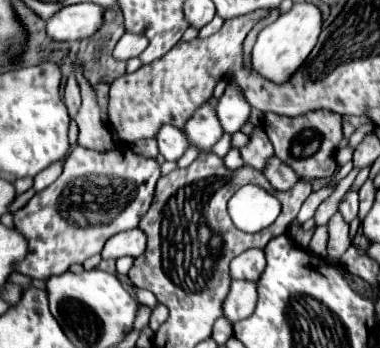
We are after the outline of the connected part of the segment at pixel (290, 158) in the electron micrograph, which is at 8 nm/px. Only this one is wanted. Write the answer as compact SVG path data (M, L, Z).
M309 111L299 117L283 117L275 113L267 113L263 119L265 133L269 135L269 141L275 147L275 155L289 165L299 179L311 181L311 179L331 179L337 169L335 161L335 149L339 141L343 139L341 133L341 115L333 111Z

